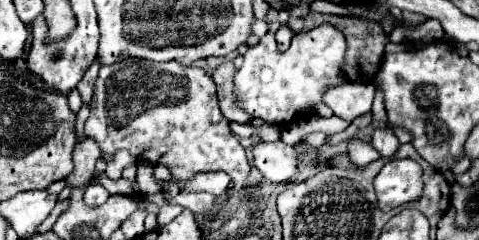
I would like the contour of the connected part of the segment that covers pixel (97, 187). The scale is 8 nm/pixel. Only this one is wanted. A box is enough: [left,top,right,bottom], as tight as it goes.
[83,184,109,208]

